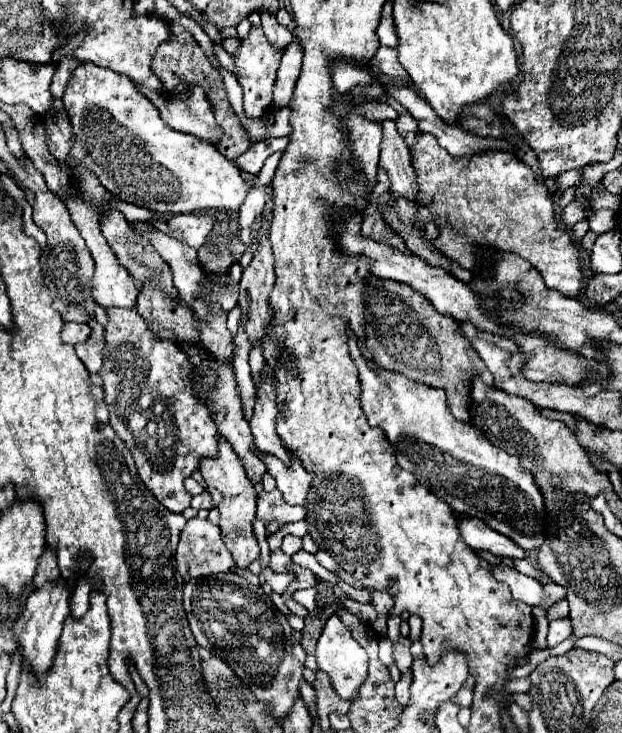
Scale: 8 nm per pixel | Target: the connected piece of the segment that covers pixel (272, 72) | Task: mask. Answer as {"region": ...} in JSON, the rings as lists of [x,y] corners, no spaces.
{"region":[[[253,26],[251,32],[249,32],[249,38],[241,40],[241,48],[237,50],[237,54],[233,54],[235,66],[239,70],[237,78],[239,78],[239,84],[243,88],[243,106],[245,106],[247,116],[259,118],[269,110],[269,106],[273,102],[273,84],[275,84],[275,76],[277,76],[281,56],[283,56],[283,52],[271,48],[261,26]]]}

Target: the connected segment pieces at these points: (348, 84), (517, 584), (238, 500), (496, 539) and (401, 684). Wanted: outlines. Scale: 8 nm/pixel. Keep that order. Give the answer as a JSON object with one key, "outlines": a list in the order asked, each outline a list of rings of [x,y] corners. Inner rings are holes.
{"outlines":[[[[351,62],[335,64],[333,84],[335,84],[335,88],[339,88],[339,92],[347,92],[357,84],[369,84],[369,80],[371,80],[371,76],[369,76],[367,68],[361,68],[361,66],[357,68]]],[[[497,564],[493,568],[493,572],[495,572],[497,580],[505,582],[511,588],[511,594],[515,600],[525,602],[529,606],[545,604],[545,590],[537,580],[521,574],[519,570],[515,570],[513,566],[507,566],[507,564]]],[[[221,440],[219,442],[219,456],[215,460],[203,458],[199,470],[203,474],[205,484],[209,488],[219,490],[221,496],[223,496],[221,504],[217,506],[217,510],[221,514],[219,528],[221,528],[223,542],[229,548],[229,552],[235,560],[235,566],[237,568],[249,568],[249,564],[259,558],[259,544],[257,544],[257,538],[255,538],[255,532],[253,532],[253,526],[251,526],[251,522],[255,520],[257,494],[255,494],[251,480],[247,480],[247,474],[243,472],[243,464],[241,464],[239,456],[235,456],[235,452],[233,452],[231,444],[227,444],[227,440]]],[[[459,516],[459,532],[463,536],[463,540],[467,542],[467,546],[475,548],[477,552],[491,552],[495,556],[501,558],[509,558],[509,560],[523,560],[527,558],[527,550],[523,550],[519,544],[515,544],[513,540],[509,540],[507,536],[487,528],[481,520],[471,520],[467,516]]],[[[411,672],[403,674],[401,680],[395,684],[395,696],[399,700],[401,706],[407,706],[407,700],[409,700],[409,684],[411,684]]]]}

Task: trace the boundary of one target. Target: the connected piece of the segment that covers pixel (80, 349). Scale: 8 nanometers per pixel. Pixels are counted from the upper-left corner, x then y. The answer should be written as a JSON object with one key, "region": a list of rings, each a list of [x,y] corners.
{"region":[[[95,318],[89,322],[89,326],[93,328],[91,338],[75,346],[75,352],[89,370],[89,374],[99,374],[103,368],[103,328],[95,322]]]}

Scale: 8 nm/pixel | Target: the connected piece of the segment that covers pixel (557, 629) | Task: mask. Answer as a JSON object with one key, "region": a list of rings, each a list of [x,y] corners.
{"region":[[[569,618],[551,620],[551,622],[549,622],[549,634],[547,634],[547,648],[557,646],[557,644],[563,642],[565,638],[569,638],[571,634],[573,634],[573,630],[571,630]]]}

